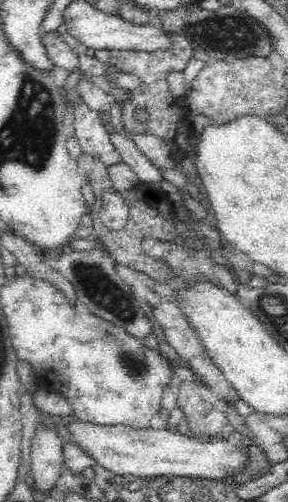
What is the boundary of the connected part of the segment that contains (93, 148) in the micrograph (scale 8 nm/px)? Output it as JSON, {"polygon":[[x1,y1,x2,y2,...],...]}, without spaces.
{"polygon":[[85,103,79,104,75,107,75,135,85,154,111,166,122,162,122,159,109,141,103,118,103,114,90,110]]}

